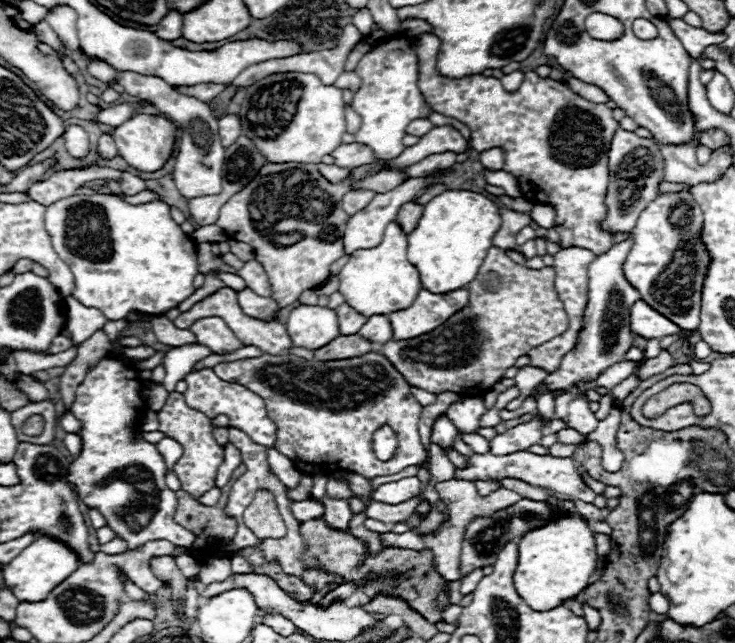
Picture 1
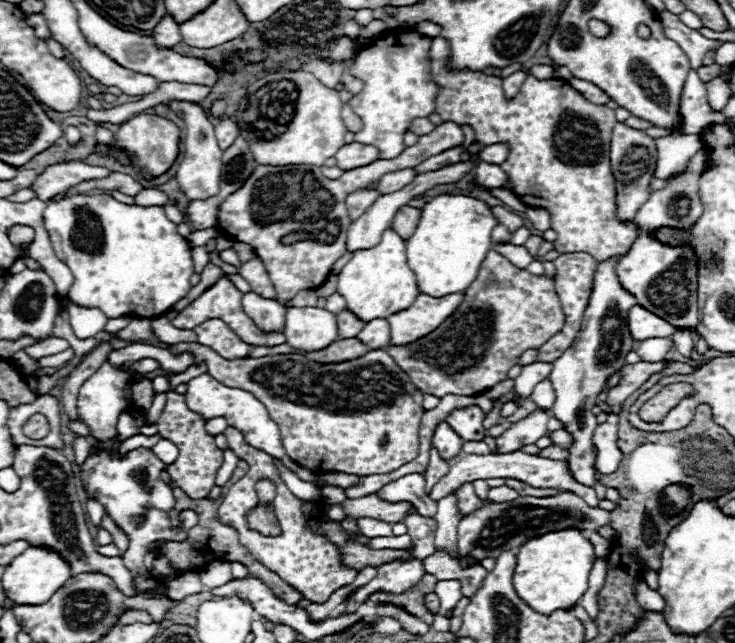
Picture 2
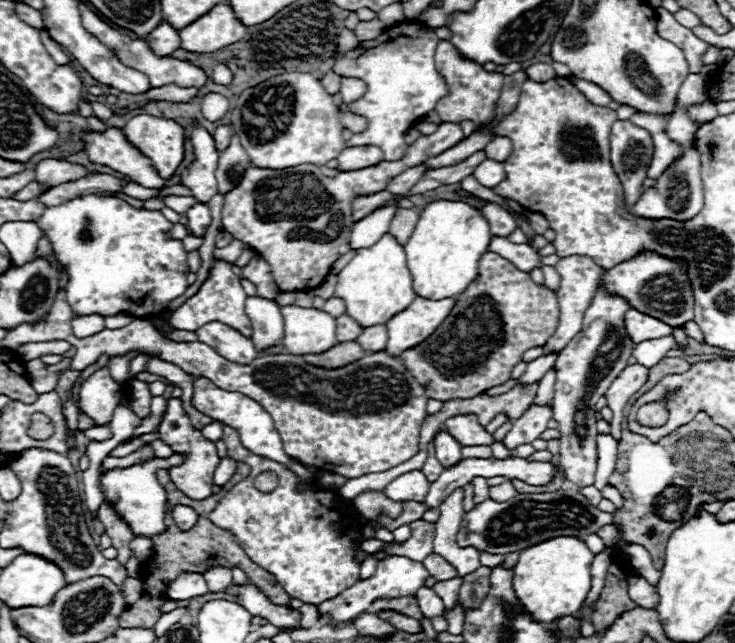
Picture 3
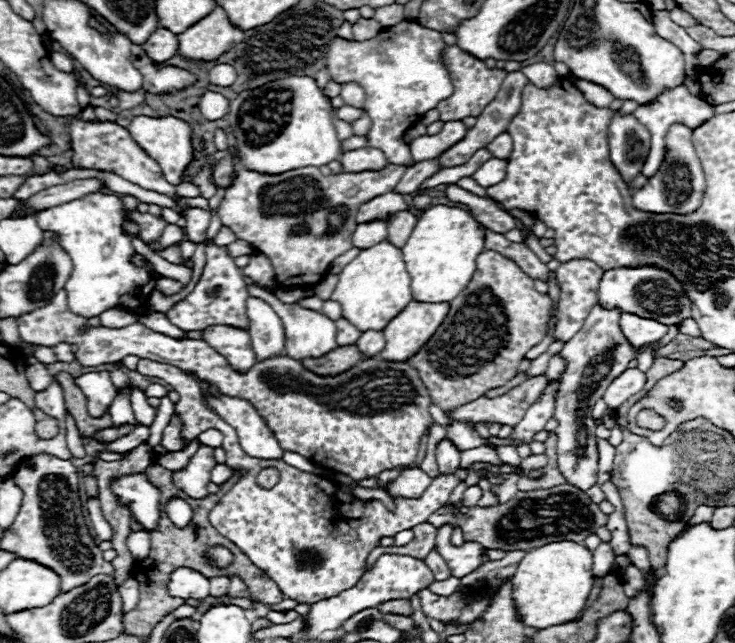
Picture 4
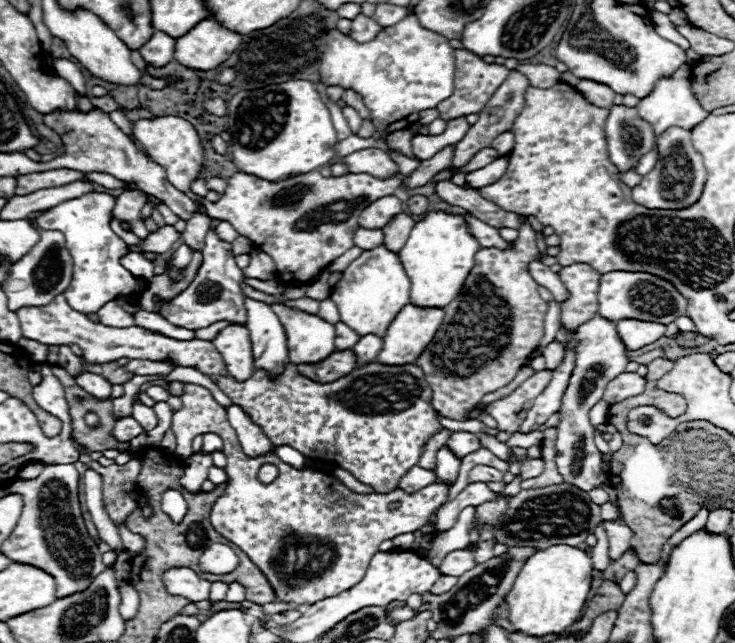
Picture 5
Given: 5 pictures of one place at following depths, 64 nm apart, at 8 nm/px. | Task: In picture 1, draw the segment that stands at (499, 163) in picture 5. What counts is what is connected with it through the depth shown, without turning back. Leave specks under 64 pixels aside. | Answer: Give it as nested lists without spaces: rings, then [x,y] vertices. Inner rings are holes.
[[[484,170],[484,178],[488,184],[492,186],[498,186],[498,188],[504,188],[504,192],[508,196],[522,196],[520,192],[520,186],[518,186],[518,180],[510,174],[510,172],[504,172],[504,170],[498,170],[498,172],[490,172],[490,170]]]

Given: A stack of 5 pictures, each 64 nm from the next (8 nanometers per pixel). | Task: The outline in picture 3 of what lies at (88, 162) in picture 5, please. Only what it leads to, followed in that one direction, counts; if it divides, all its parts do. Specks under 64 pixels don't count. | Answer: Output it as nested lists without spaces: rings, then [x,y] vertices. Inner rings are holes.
[[[108,128],[104,134],[90,132],[86,136],[86,154],[92,162],[106,164],[144,188],[164,186],[164,178],[156,174],[152,162],[142,156],[118,128]]]

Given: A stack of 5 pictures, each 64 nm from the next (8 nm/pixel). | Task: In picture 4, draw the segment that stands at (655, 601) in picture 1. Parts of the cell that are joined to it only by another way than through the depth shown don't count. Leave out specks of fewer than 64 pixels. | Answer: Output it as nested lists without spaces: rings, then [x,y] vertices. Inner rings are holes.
[[[628,566],[626,572],[624,572],[624,592],[626,592],[626,596],[634,598],[642,590],[646,590],[652,596],[652,586],[648,586],[642,572],[636,566]]]

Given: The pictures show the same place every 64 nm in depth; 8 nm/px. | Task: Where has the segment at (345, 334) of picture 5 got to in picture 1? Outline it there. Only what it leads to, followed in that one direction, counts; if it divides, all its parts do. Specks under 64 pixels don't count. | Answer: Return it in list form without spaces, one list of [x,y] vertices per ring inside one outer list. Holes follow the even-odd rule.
[[[340,304],[336,308],[338,314],[338,326],[340,326],[340,334],[356,334],[360,330],[360,326],[366,322],[364,316],[360,316],[360,312],[356,312],[352,306],[348,304]]]

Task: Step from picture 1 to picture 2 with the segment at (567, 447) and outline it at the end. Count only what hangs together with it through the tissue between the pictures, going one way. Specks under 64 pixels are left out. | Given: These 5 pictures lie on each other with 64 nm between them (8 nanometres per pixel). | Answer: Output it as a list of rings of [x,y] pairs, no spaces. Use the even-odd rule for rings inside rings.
[[[554,444],[554,446],[548,446],[548,448],[544,448],[538,456],[546,456],[546,458],[556,458],[556,460],[566,460],[568,458],[568,454],[570,454],[570,450],[568,448],[564,448],[564,446],[558,446],[558,444]]]

